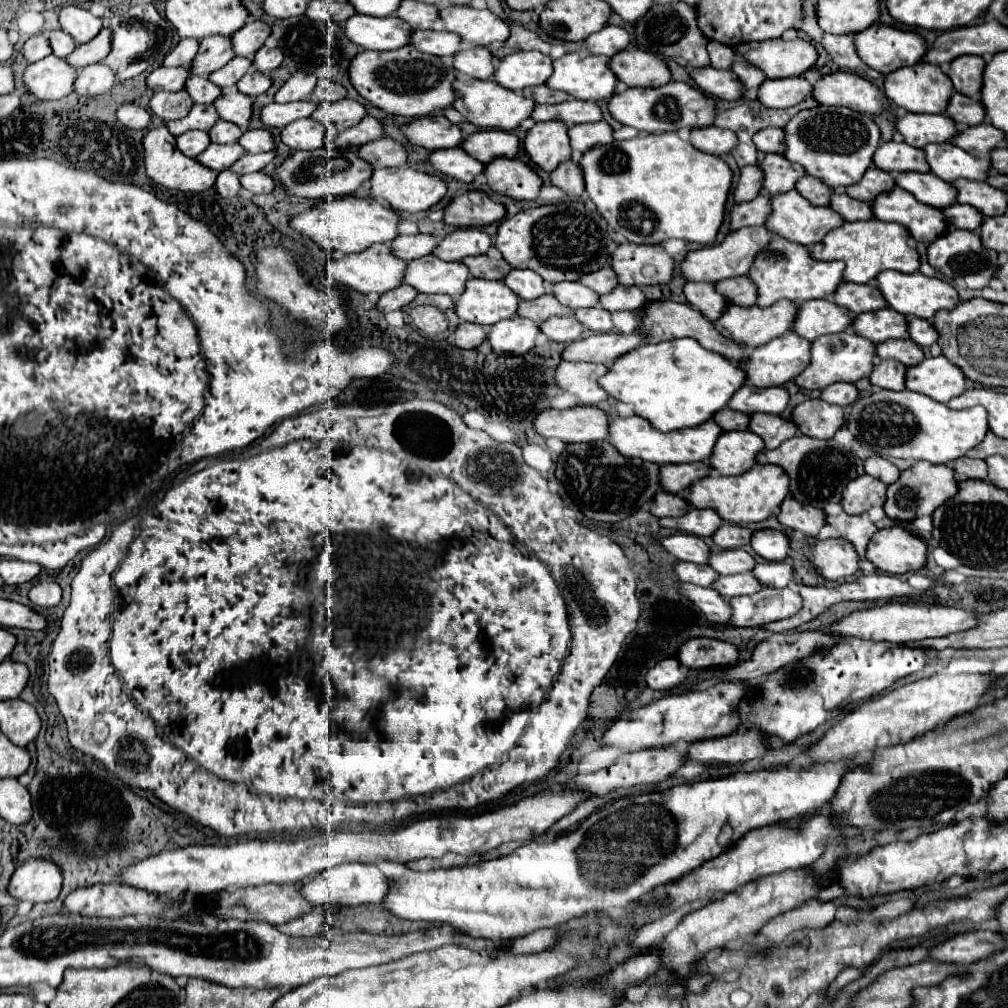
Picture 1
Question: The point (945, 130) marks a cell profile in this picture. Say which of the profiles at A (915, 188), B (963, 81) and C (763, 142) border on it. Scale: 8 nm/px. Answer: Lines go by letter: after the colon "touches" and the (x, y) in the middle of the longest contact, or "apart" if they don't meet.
A: apart
B: apart
C: apart

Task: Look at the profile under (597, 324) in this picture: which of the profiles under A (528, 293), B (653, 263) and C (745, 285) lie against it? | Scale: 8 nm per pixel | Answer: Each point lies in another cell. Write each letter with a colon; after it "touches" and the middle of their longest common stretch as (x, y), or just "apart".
A: apart
B: apart
C: apart

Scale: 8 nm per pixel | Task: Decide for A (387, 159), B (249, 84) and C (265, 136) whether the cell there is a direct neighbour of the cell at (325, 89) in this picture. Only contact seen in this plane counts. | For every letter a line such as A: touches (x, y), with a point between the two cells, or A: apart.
A: apart
B: apart
C: apart

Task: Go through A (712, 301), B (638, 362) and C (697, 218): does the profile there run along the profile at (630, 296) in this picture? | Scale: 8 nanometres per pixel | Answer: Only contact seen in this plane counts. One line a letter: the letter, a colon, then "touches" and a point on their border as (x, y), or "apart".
A: apart
B: apart
C: apart

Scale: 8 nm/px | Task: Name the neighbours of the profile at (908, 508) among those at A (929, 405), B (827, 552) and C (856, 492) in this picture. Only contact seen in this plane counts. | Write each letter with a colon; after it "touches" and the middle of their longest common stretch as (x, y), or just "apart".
A: touches (935, 463)
B: apart
C: touches (885, 495)

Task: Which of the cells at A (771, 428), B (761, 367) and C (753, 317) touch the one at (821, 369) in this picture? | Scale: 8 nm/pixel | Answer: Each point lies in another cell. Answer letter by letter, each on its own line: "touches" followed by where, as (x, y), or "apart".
A: apart
B: touches (808, 361)
C: apart

